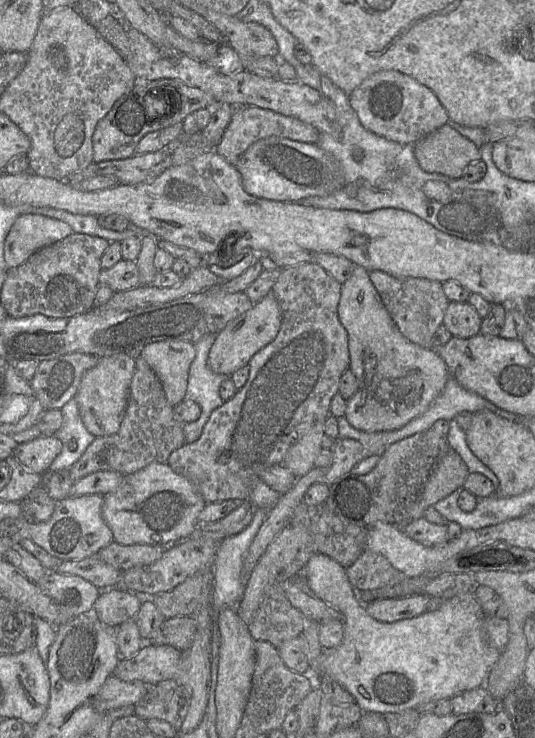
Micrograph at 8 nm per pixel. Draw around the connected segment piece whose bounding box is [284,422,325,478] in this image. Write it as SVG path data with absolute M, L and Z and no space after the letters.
M325 422L316 424L288 451L284 465L297 477L306 475L313 467L322 446Z

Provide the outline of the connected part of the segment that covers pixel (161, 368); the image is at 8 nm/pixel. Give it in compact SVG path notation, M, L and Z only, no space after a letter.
M164 341L144 348L141 357L158 376L166 399L172 407L183 402L189 371L196 357L195 344L186 341Z

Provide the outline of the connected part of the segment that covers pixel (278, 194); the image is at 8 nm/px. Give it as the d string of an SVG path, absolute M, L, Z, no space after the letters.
M271 136L253 143L236 165L244 190L250 195L275 201L299 202L308 197L324 197L344 185L336 161L316 144Z

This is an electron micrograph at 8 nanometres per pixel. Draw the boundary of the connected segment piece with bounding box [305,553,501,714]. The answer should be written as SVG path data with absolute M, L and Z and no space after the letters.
M313 554L306 565L305 577L318 597L342 613L345 625L341 644L322 651L320 673L322 677L336 681L348 690L364 712L395 714L433 700L451 699L462 692L485 685L489 673L499 660L501 652L485 637L483 623L486 616L473 591L443 600L436 609L416 617L386 623L368 614L360 592L347 577L346 569L330 557Z

